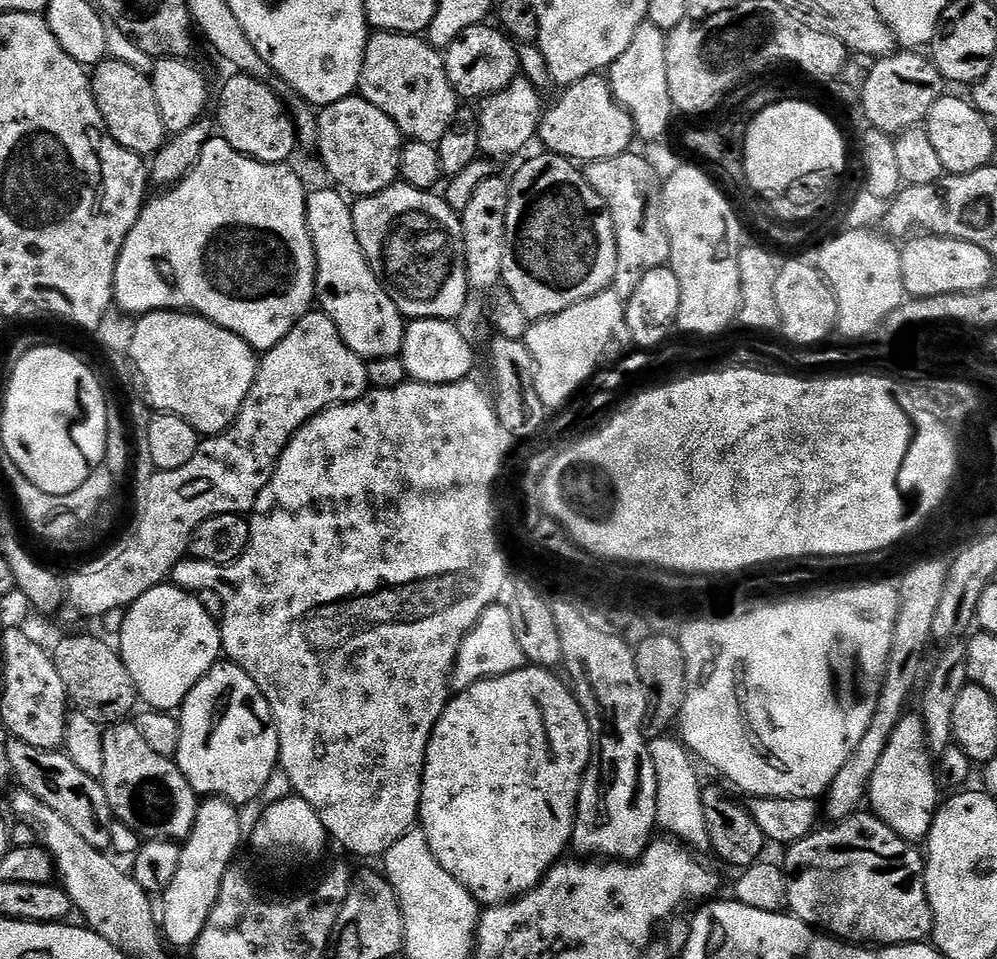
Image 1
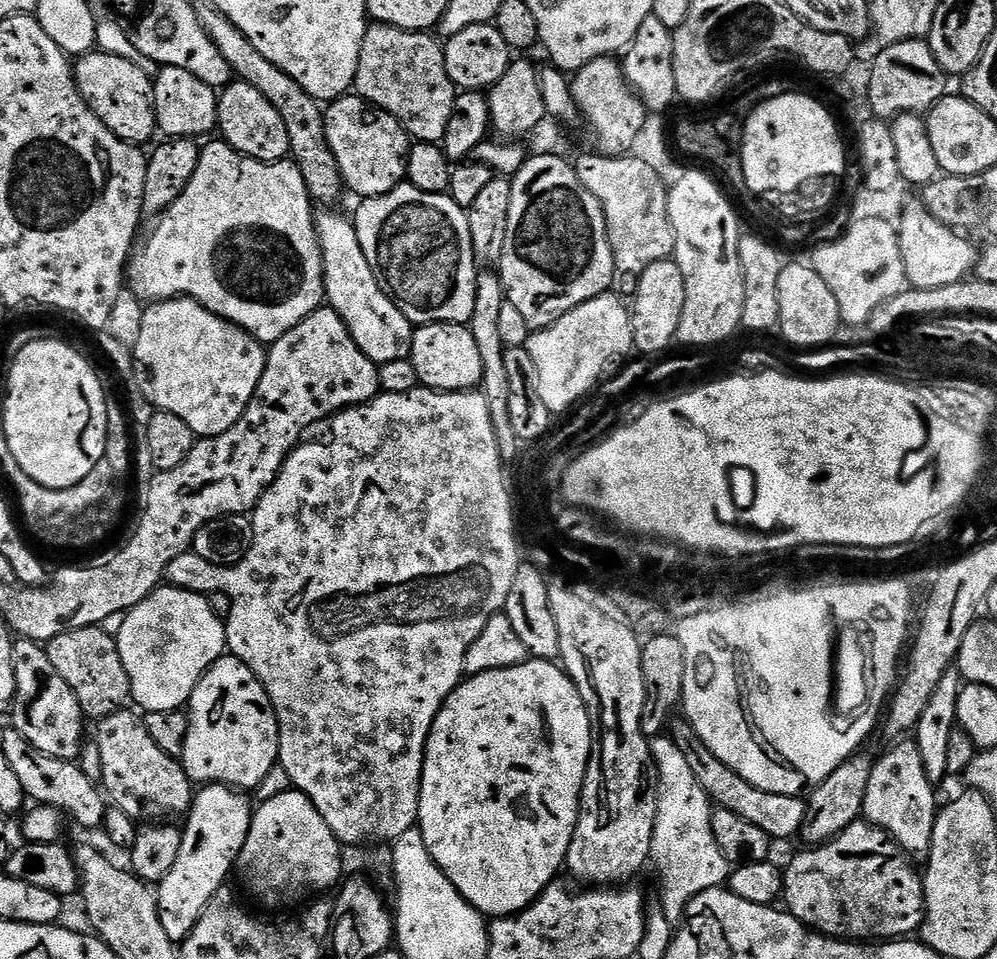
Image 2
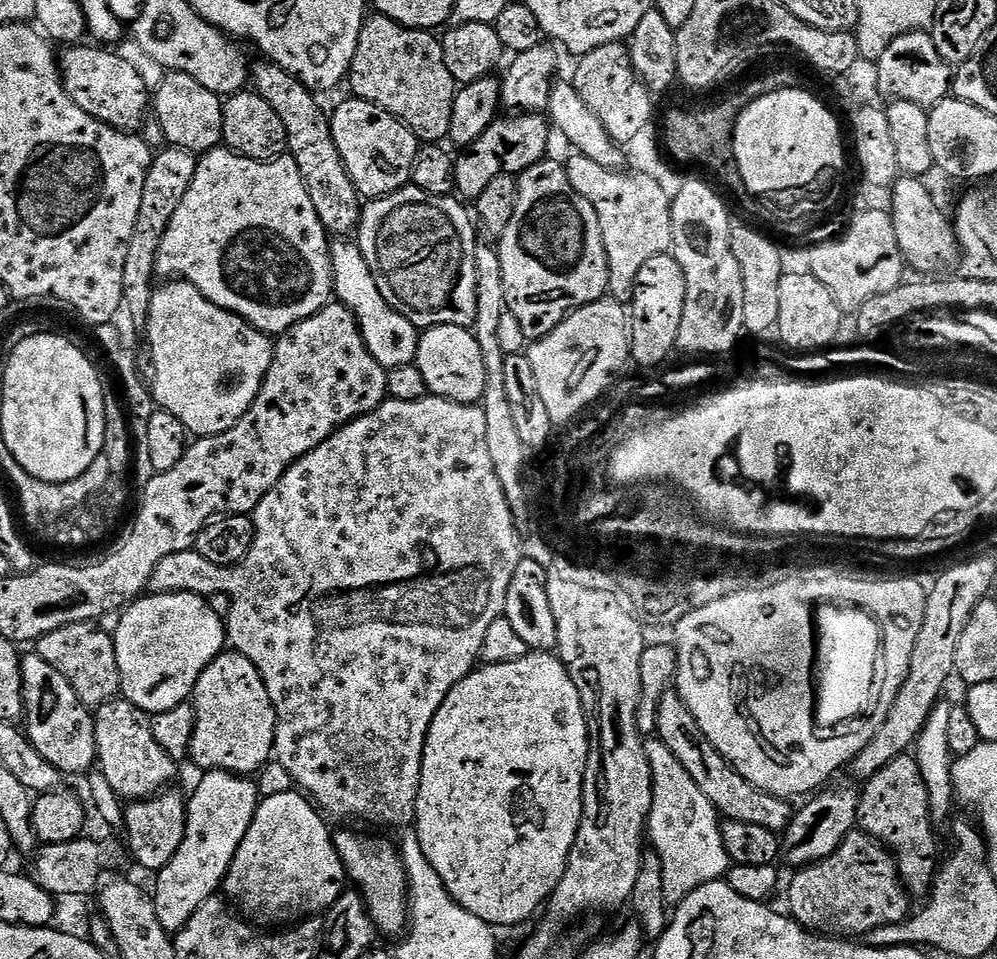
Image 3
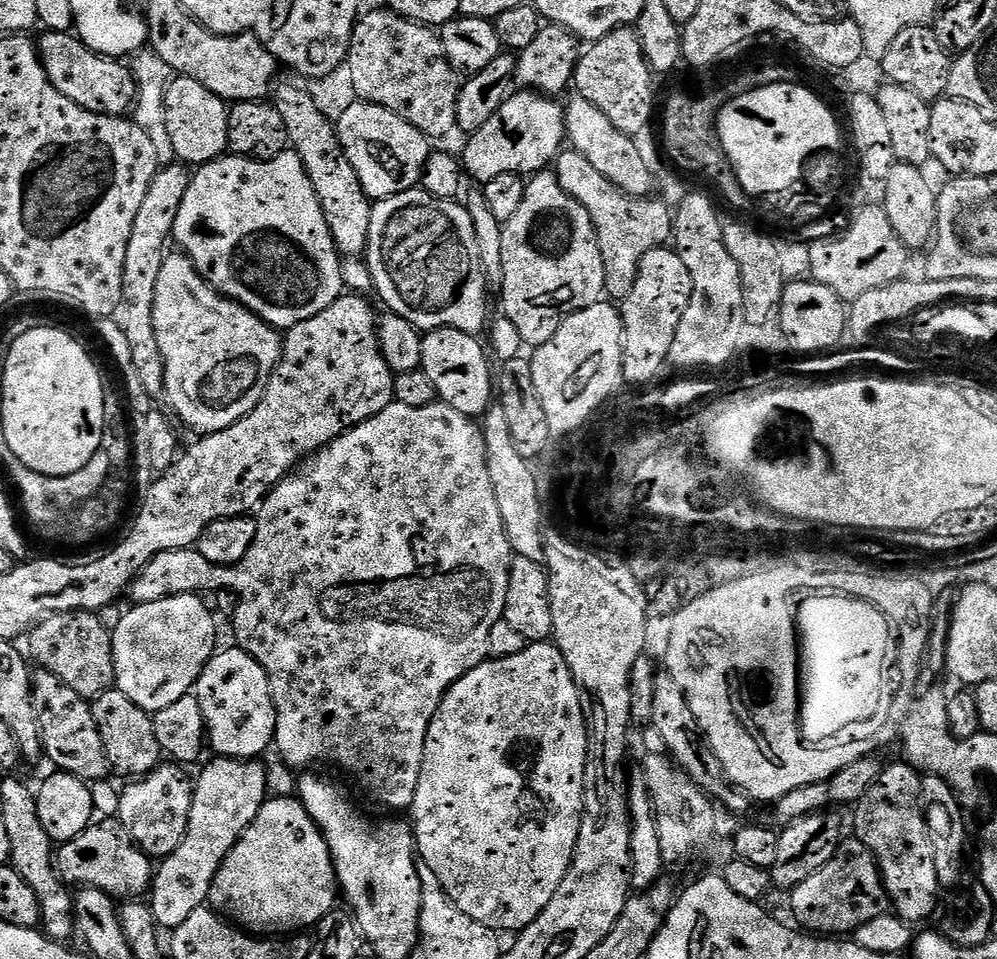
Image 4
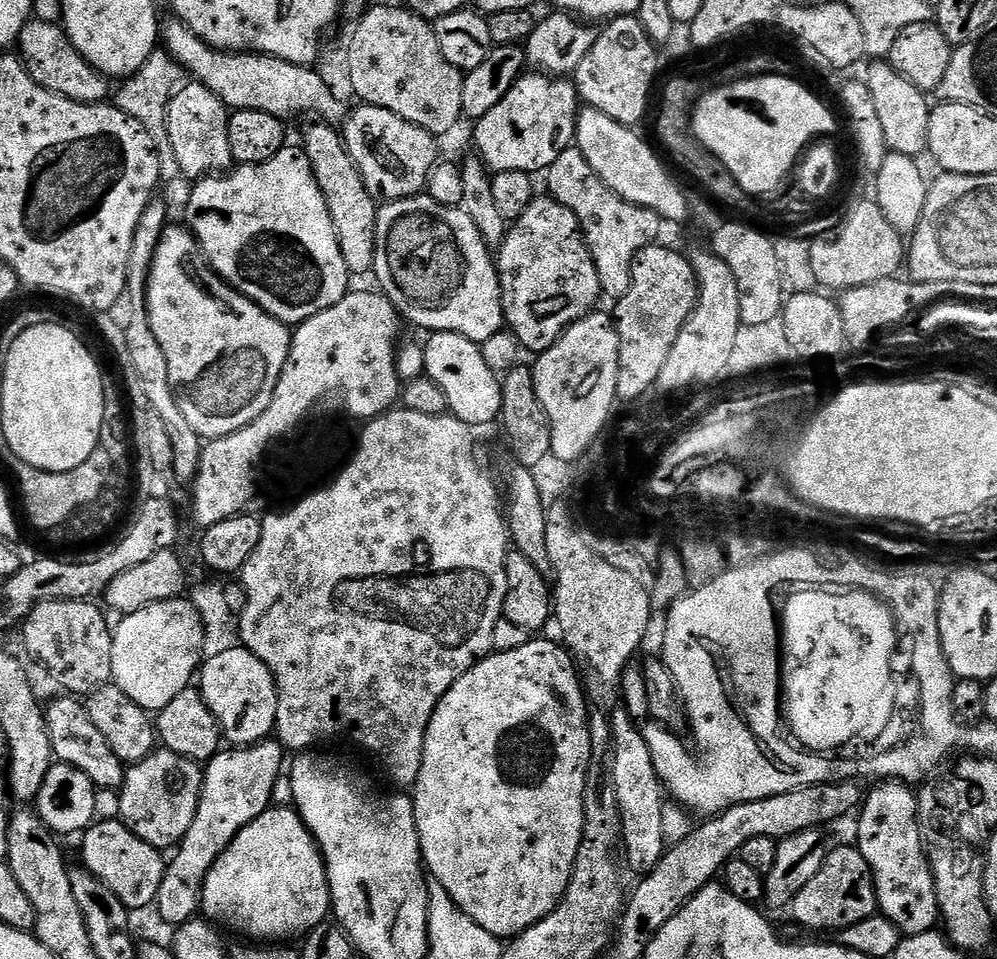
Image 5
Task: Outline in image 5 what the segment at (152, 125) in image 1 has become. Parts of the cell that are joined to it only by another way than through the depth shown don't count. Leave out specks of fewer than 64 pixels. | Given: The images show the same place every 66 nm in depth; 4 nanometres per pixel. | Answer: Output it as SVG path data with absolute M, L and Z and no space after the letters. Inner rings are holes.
M35 18L28 21L28 25L22 30L18 41L18 55L24 61L24 69L46 90L54 94L62 94L79 104L102 104L109 99L109 77L103 76L70 42L70 38L64 32L59 23L40 21Z

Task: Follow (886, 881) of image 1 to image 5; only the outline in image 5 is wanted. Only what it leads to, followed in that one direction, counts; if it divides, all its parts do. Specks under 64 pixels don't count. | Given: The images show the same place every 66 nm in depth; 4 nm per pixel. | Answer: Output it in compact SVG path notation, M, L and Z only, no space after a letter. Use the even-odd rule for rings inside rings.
M833 847L826 862L818 874L794 898L790 915L804 928L813 928L816 932L839 934L844 928L854 926L866 918L877 915L876 887L872 881L872 871L862 858L859 848Z

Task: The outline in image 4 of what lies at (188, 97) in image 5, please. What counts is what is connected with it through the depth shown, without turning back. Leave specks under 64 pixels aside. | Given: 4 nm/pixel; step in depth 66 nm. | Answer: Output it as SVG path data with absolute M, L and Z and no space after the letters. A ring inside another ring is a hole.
M176 76L166 90L166 130L170 134L170 146L172 147L173 157L179 163L189 166L199 166L208 164L211 160L216 160L220 156L228 152L228 110L229 105L222 98L218 98L218 94L210 94L210 90L206 90L206 86L202 86L202 82L194 82L194 78L186 78L185 76Z

